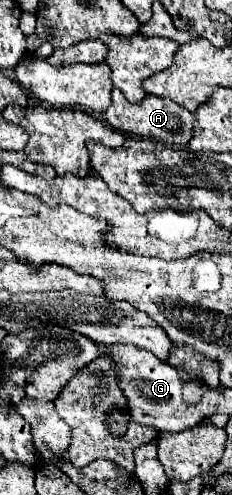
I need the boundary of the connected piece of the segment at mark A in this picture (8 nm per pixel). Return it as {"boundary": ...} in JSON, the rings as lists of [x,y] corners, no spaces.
{"boundary":[[[112,90],[112,106],[104,112],[106,122],[118,130],[118,132],[126,132],[126,134],[134,134],[134,136],[142,136],[148,138],[152,142],[162,142],[162,144],[172,144],[178,148],[188,146],[190,138],[192,138],[192,128],[194,128],[194,114],[188,112],[186,108],[178,106],[176,102],[172,102],[170,98],[160,98],[160,96],[146,96],[140,104],[128,104],[124,94],[120,90]]]}

